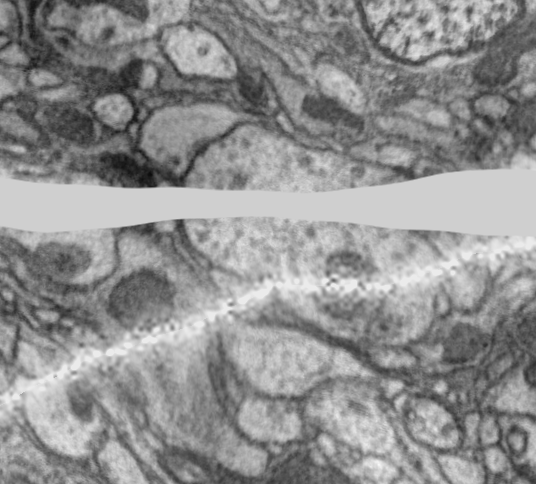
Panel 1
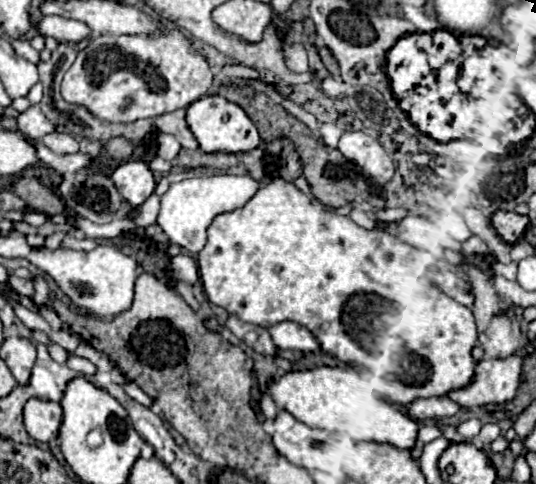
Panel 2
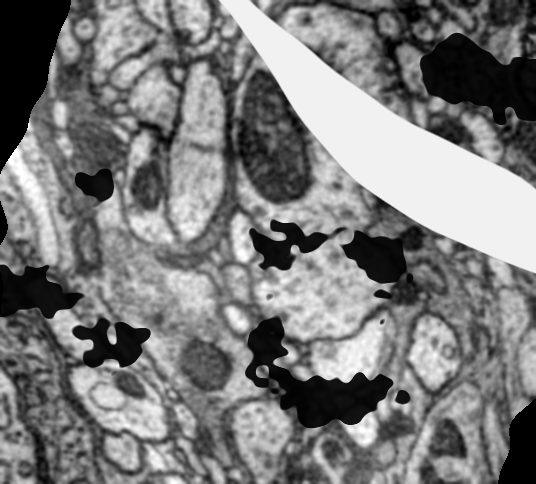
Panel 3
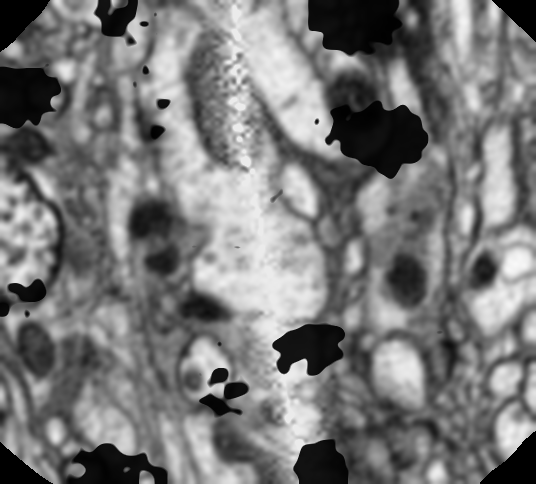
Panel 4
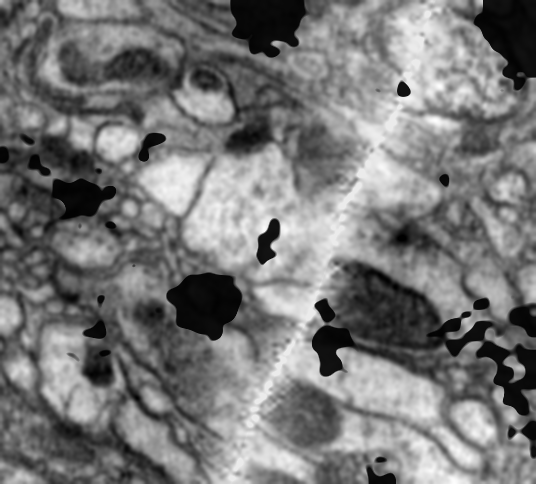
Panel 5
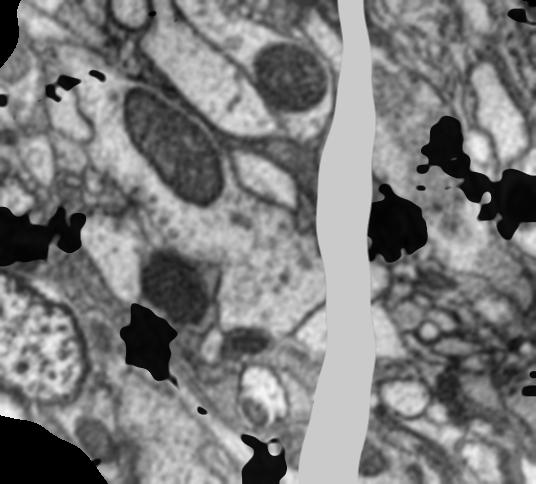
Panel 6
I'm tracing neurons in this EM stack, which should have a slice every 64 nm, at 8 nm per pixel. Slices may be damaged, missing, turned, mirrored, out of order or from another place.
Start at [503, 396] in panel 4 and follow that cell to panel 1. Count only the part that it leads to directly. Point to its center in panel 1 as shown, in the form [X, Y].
[3, 334]

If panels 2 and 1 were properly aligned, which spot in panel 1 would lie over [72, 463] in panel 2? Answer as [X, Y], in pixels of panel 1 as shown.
[34, 429]

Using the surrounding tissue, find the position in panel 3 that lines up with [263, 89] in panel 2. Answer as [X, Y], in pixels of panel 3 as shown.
[483, 321]

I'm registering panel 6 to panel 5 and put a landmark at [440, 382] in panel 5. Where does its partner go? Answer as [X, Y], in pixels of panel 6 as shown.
[145, 55]

